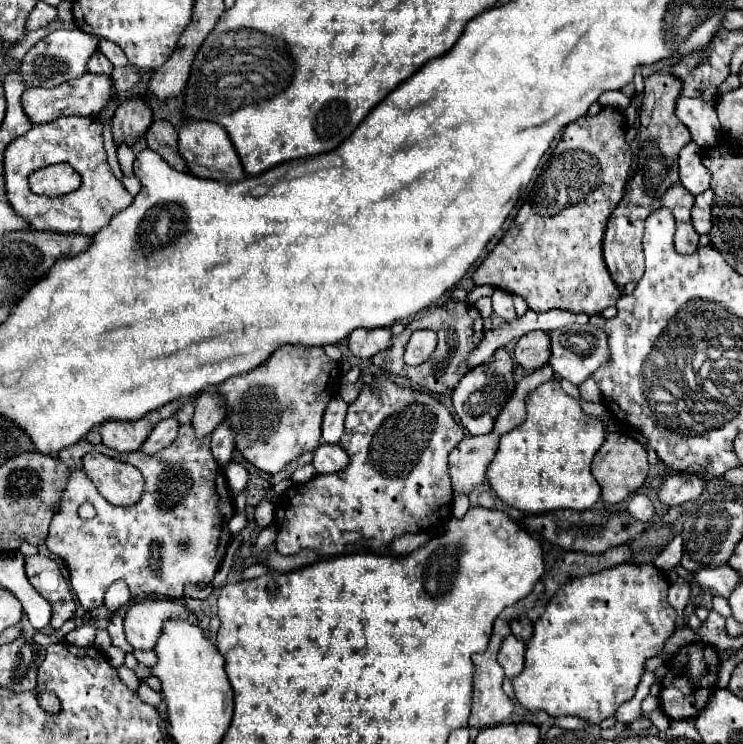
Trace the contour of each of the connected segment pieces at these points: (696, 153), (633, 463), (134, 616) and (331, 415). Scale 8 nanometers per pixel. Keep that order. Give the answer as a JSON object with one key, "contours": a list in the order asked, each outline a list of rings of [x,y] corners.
{"contours":[[[[689,142],[679,152],[679,178],[681,178],[681,184],[691,194],[701,194],[701,192],[705,192],[709,188],[711,174],[701,164],[701,150],[693,142]]],[[[621,432],[607,434],[605,444],[599,448],[599,452],[597,452],[595,458],[593,458],[591,472],[593,472],[595,480],[597,480],[599,486],[601,486],[601,498],[603,498],[605,502],[611,502],[611,504],[623,502],[629,494],[637,492],[637,490],[643,486],[645,478],[647,478],[647,472],[649,472],[647,452],[645,452],[645,448],[643,448],[635,438],[631,438],[629,434],[621,434]]],[[[143,600],[133,604],[125,614],[125,636],[135,650],[153,650],[161,636],[163,622],[169,618],[185,618],[185,622],[197,622],[197,616],[187,608],[183,600]]],[[[333,398],[323,414],[323,442],[337,444],[343,436],[343,420],[347,414],[347,404],[341,398]]]]}

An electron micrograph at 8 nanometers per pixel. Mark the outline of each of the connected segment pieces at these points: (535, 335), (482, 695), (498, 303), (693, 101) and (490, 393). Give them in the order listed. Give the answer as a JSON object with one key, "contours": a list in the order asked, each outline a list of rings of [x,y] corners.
{"contours":[[[[535,330],[519,338],[515,346],[517,362],[527,370],[537,370],[549,360],[549,332]]],[[[507,608],[505,612],[501,612],[495,620],[495,628],[493,628],[493,636],[491,636],[491,642],[489,642],[489,648],[485,654],[475,654],[473,656],[473,664],[475,664],[475,680],[473,680],[473,710],[471,710],[471,718],[469,718],[469,726],[471,728],[487,728],[487,726],[495,726],[495,724],[501,724],[501,722],[507,722],[511,716],[513,716],[513,704],[511,700],[505,696],[505,692],[501,690],[501,682],[505,678],[503,674],[503,668],[499,666],[497,662],[497,654],[501,650],[501,642],[505,636],[511,634],[509,630],[509,622],[513,618],[519,616],[519,610],[515,608]]],[[[495,290],[495,294],[493,294],[493,310],[505,322],[515,322],[519,318],[515,314],[515,310],[513,310],[513,296],[503,292],[503,290]]],[[[681,96],[677,100],[675,114],[689,128],[693,142],[701,150],[709,150],[709,148],[717,146],[721,130],[719,130],[719,120],[717,120],[713,100],[705,102],[701,98]]],[[[501,348],[497,350],[485,364],[475,366],[469,370],[457,388],[451,394],[455,414],[461,418],[461,424],[469,430],[469,434],[479,436],[479,434],[489,434],[493,430],[495,418],[501,412],[501,408],[507,404],[515,390],[515,380],[513,380],[513,360],[511,356]]]]}

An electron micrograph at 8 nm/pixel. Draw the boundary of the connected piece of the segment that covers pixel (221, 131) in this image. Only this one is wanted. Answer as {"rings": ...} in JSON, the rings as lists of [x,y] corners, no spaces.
{"rings":[[[185,118],[183,126],[179,128],[179,152],[195,176],[211,180],[227,180],[227,182],[239,182],[245,178],[245,170],[241,166],[241,160],[235,152],[235,146],[227,130],[215,122]]]}

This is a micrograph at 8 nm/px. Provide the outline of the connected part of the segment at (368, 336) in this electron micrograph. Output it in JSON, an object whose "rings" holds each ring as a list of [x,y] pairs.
{"rings":[[[381,328],[381,330],[353,330],[349,336],[349,350],[353,356],[367,360],[373,358],[377,352],[385,350],[391,346],[391,330]]]}

